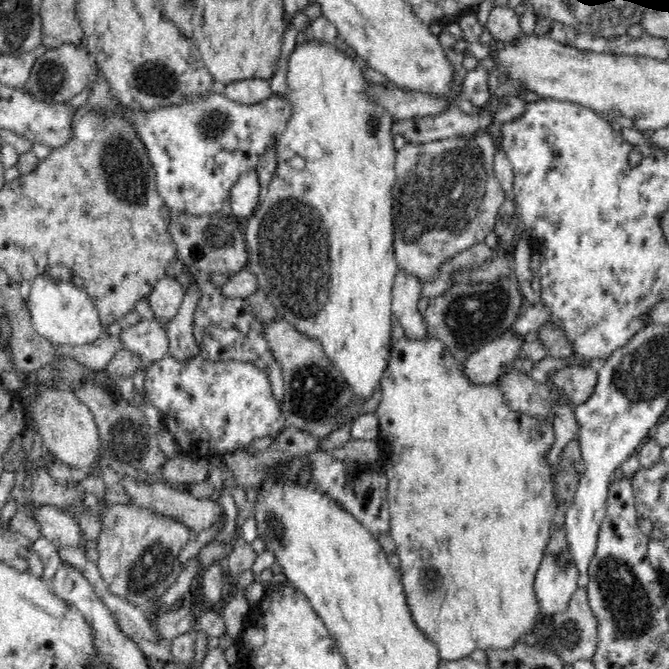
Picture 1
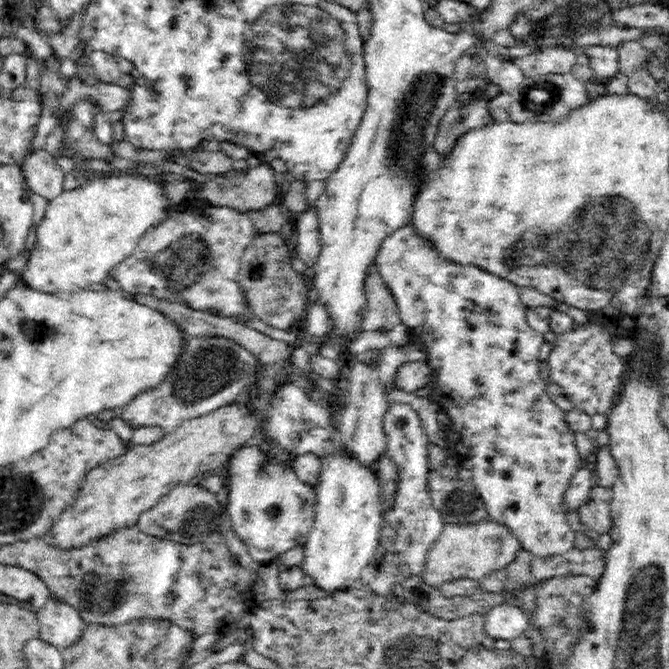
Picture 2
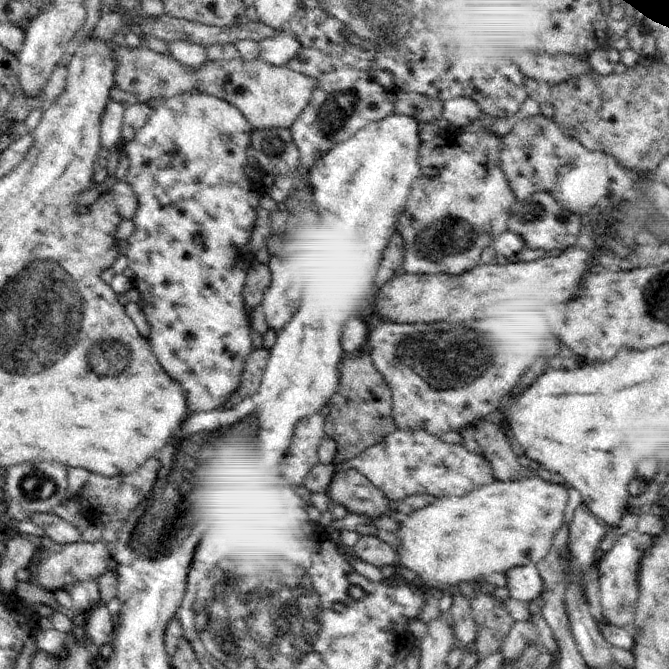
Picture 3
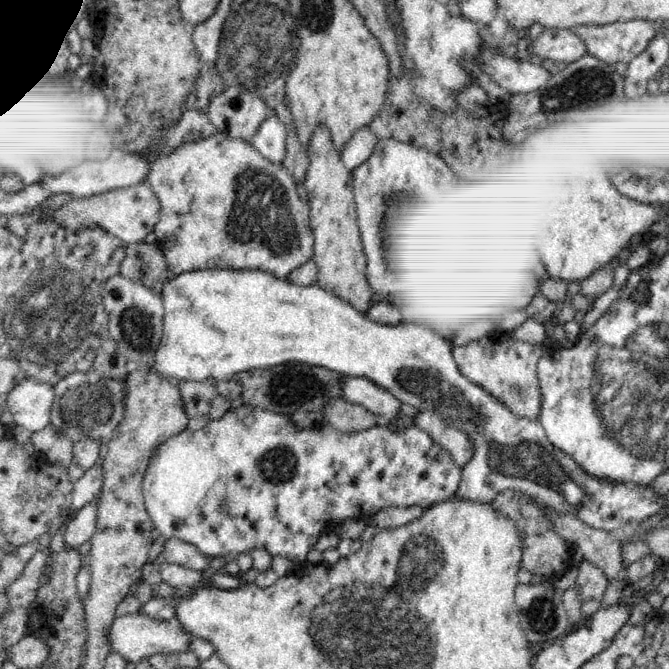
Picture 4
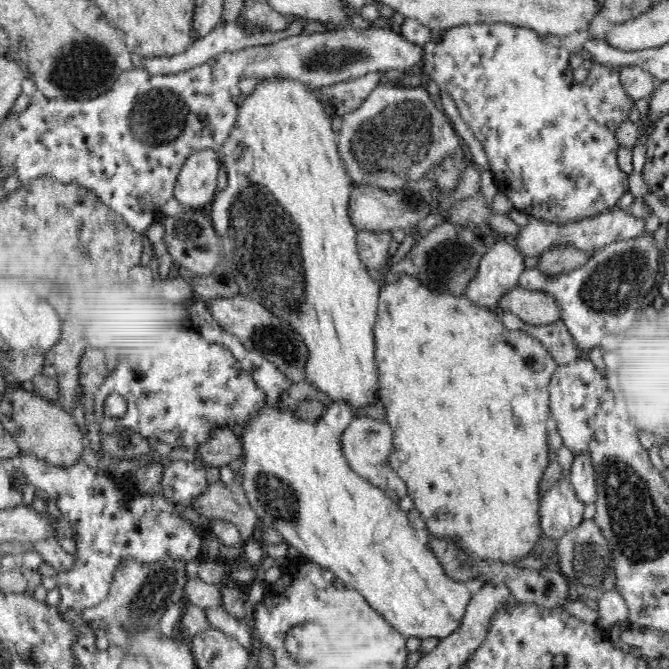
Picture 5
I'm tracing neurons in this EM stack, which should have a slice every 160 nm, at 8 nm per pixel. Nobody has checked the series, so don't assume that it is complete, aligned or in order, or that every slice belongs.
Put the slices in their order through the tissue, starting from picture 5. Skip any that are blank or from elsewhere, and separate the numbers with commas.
5, 1, 2, 3, 4

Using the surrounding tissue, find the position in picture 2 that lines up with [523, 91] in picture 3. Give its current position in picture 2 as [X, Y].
[240, 637]

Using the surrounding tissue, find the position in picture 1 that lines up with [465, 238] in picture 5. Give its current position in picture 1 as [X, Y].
[497, 298]

